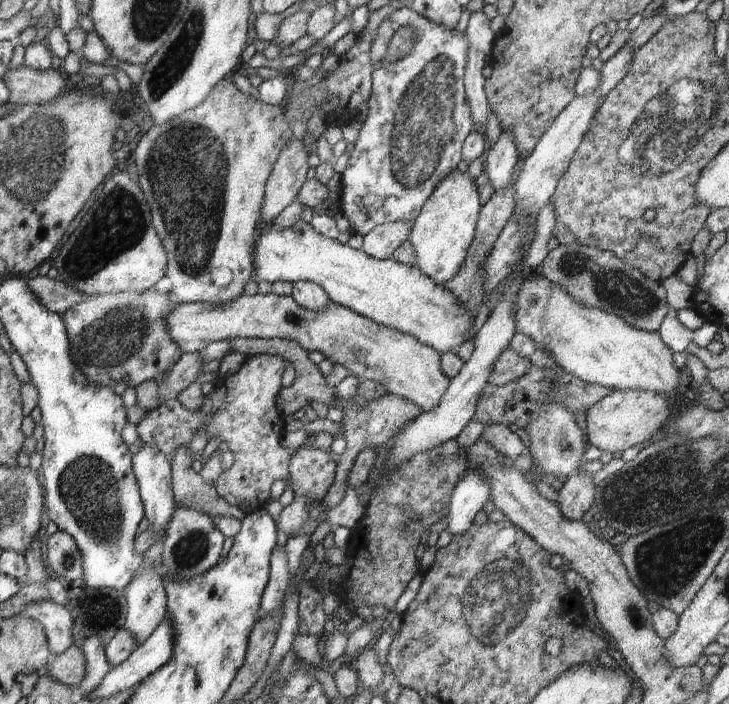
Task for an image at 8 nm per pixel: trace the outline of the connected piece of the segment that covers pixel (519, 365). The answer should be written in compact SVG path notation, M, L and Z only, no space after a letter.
M506 348L504 352L501 352L499 360L494 362L492 372L488 376L488 382L496 386L502 386L508 384L508 382L516 382L518 378L528 374L532 365L528 358L524 358L514 350Z

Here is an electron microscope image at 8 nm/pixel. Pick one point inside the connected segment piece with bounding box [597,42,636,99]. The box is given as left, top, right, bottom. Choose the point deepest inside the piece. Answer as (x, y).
(615, 69)

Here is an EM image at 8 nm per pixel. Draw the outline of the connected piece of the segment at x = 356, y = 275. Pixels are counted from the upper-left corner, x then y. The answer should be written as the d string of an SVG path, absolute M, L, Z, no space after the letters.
M300 221L288 228L260 228L254 242L254 275L266 282L312 281L319 284L332 302L346 306L376 324L394 328L416 338L438 354L457 352L474 328L470 312L450 290L437 285L416 267L394 259L376 259L361 248L353 249L337 239L318 234L310 223Z

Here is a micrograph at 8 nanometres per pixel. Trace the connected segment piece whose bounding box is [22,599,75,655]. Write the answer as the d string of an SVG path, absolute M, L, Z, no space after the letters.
M51 599L40 600L30 604L22 610L22 615L28 616L44 628L45 636L49 641L48 650L54 655L66 652L69 646L74 645L72 627L74 620L69 610Z

